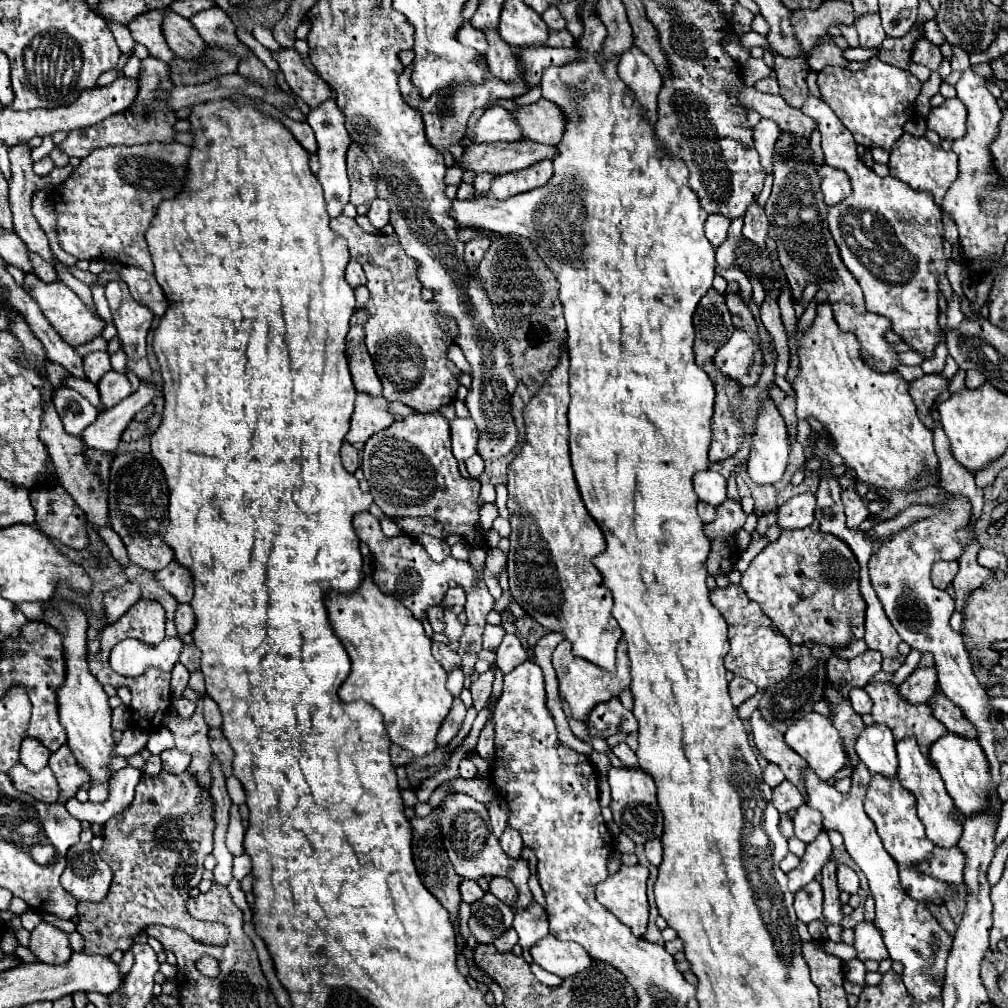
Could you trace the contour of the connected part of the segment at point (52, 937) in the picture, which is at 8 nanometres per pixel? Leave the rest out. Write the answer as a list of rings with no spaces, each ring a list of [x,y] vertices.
[[[40,922],[32,930],[30,950],[36,954],[40,962],[46,964],[64,964],[72,956],[68,934],[50,922]]]

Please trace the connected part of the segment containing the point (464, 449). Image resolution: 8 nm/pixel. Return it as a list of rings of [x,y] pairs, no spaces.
[[[456,418],[450,422],[452,432],[452,452],[458,462],[468,460],[476,452],[478,430],[470,418]]]

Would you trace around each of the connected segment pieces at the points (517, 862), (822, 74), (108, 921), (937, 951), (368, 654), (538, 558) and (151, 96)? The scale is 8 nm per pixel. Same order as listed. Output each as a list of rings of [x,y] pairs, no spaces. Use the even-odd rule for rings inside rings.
[[[454,794],[444,800],[442,806],[442,836],[444,846],[448,852],[448,858],[456,870],[456,874],[464,878],[482,878],[482,876],[506,876],[514,882],[518,888],[518,900],[514,906],[514,912],[524,912],[532,904],[532,892],[528,888],[528,862],[524,858],[510,858],[504,854],[500,842],[492,834],[488,826],[488,812],[486,806],[468,794]]]
[[[874,56],[868,62],[864,62],[864,70],[858,70],[858,72],[850,72],[848,68],[826,66],[824,70],[818,72],[818,88],[820,88],[822,100],[834,110],[834,114],[842,120],[842,124],[852,132],[852,136],[858,144],[862,144],[866,148],[878,146],[884,150],[892,150],[896,138],[900,138],[904,134],[902,126],[914,116],[914,102],[920,94],[922,82],[916,76],[912,76],[908,70],[886,64],[878,56]]]
[[[162,770],[158,776],[144,774],[136,786],[134,802],[120,818],[104,824],[104,848],[100,850],[102,860],[112,868],[114,880],[104,902],[78,902],[78,932],[84,936],[86,946],[82,952],[110,956],[114,950],[130,950],[134,938],[146,930],[150,924],[174,926],[190,934],[194,940],[200,940],[206,946],[226,946],[230,934],[228,926],[196,920],[188,914],[186,900],[190,890],[198,886],[204,872],[204,858],[212,852],[212,834],[214,834],[214,800],[206,788],[198,784],[198,778],[190,772],[168,774]]]
[[[860,761],[852,773],[852,786],[848,794],[840,794],[832,784],[820,780],[812,768],[802,770],[806,794],[808,794],[808,806],[816,808],[824,816],[824,828],[838,830],[844,836],[844,846],[852,860],[860,866],[860,870],[866,874],[870,884],[870,894],[876,900],[876,918],[874,926],[882,932],[884,944],[888,948],[888,954],[892,960],[900,960],[904,964],[902,980],[914,998],[914,1004],[924,1004],[932,998],[940,998],[942,984],[944,984],[944,972],[946,972],[946,958],[952,948],[952,934],[948,934],[928,912],[924,902],[916,902],[908,898],[904,888],[900,886],[898,878],[898,866],[892,860],[892,856],[884,850],[882,840],[876,832],[876,826],[866,816],[863,801],[866,787],[871,780],[871,774],[865,764]]]
[[[366,576],[356,594],[330,594],[326,598],[330,624],[352,660],[352,672],[338,690],[344,702],[364,700],[384,714],[390,740],[424,758],[436,750],[436,734],[446,720],[452,694],[446,688],[446,670],[432,656],[432,640],[394,596],[382,594]]]
[[[562,354],[560,364],[540,388],[530,404],[524,408],[526,440],[520,456],[508,468],[508,510],[510,510],[510,552],[508,552],[508,578],[512,598],[530,614],[538,624],[550,632],[560,632],[572,644],[572,654],[584,658],[606,672],[616,672],[616,646],[622,638],[620,626],[612,616],[612,594],[602,582],[592,558],[606,550],[606,540],[594,518],[582,504],[568,454],[568,354]]]
[[[148,56],[146,60],[142,60],[142,68],[144,68],[144,78],[142,78],[138,96],[132,102],[132,106],[126,108],[124,112],[108,116],[106,120],[102,120],[94,126],[68,132],[68,138],[58,146],[64,154],[68,154],[70,158],[72,156],[86,158],[92,150],[106,148],[106,146],[134,146],[134,144],[152,144],[152,142],[170,144],[170,142],[174,142],[174,136],[176,136],[174,124],[178,122],[178,116],[172,108],[168,108],[168,102],[164,100],[164,94],[168,94],[174,88],[168,64]]]

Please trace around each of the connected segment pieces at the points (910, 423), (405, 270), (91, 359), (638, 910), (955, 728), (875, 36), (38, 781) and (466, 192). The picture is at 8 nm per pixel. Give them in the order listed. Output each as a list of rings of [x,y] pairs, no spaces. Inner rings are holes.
[[[828,304],[818,306],[818,314],[814,324],[806,330],[806,336],[798,336],[798,354],[800,354],[800,374],[792,382],[796,390],[796,416],[808,418],[814,416],[828,428],[828,434],[836,442],[836,452],[844,458],[846,466],[856,472],[856,480],[878,490],[902,490],[914,492],[912,484],[928,474],[940,476],[940,462],[934,450],[934,436],[932,430],[920,420],[918,408],[908,392],[906,380],[894,374],[880,374],[872,370],[860,358],[860,344],[856,342],[854,334],[844,334],[836,326],[832,318],[832,310]]]
[[[338,216],[338,218],[330,220],[330,228],[348,240],[350,256],[356,258],[362,264],[362,268],[366,272],[366,278],[368,278],[366,288],[370,290],[370,300],[366,304],[368,320],[364,324],[364,332],[366,332],[366,346],[368,346],[368,352],[374,360],[376,374],[378,374],[378,378],[382,380],[382,386],[384,386],[382,396],[390,402],[392,400],[402,402],[416,412],[438,410],[440,406],[454,402],[456,400],[456,390],[460,386],[458,380],[456,380],[456,374],[460,370],[446,356],[446,348],[448,348],[448,344],[452,344],[452,334],[440,330],[440,324],[436,322],[436,318],[432,314],[432,302],[426,302],[420,294],[422,284],[416,276],[416,260],[404,254],[396,234],[390,234],[390,236],[384,236],[380,232],[378,234],[366,234],[356,224],[356,220],[344,218],[344,216]]]
[[[90,352],[84,356],[84,370],[90,382],[98,382],[110,370],[110,356],[108,352]]]
[[[622,866],[596,886],[598,902],[608,908],[622,924],[632,928],[632,934],[644,936],[648,926],[648,898],[646,880],[650,870],[646,866]]]
[[[936,694],[930,706],[932,706],[932,714],[948,728],[948,732],[954,732],[966,738],[976,738],[976,728],[964,718],[962,710],[956,704],[944,698],[944,694]]]
[[[868,14],[868,16],[864,16],[864,18],[858,18],[858,20],[854,22],[854,26],[856,26],[856,30],[858,30],[860,46],[862,46],[862,48],[876,50],[876,48],[882,44],[882,40],[886,38],[878,14]]]
[[[18,762],[8,772],[8,776],[12,778],[12,782],[18,790],[24,790],[24,792],[32,794],[36,800],[56,802],[60,798],[60,786],[58,786],[58,780],[56,780],[50,766],[42,768],[40,772],[30,772],[24,764]]]
[[[460,182],[456,198],[458,198],[458,200],[482,200],[482,198],[484,198],[484,194],[478,194],[478,192],[476,192],[476,188],[474,188],[472,184]]]

